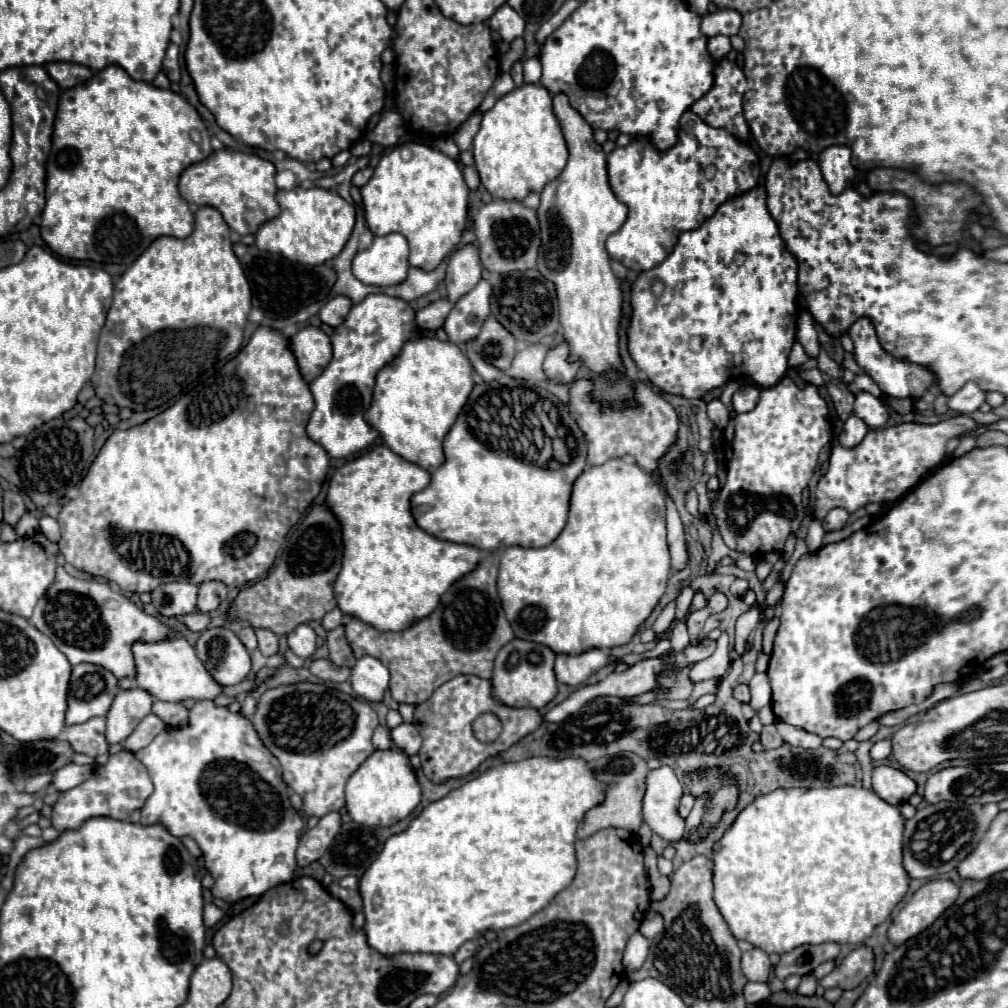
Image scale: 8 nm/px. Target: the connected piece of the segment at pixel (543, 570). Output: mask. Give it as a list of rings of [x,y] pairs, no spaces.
[[[614,457],[614,459],[608,459],[604,465],[584,469],[580,473],[580,477],[574,481],[574,489],[572,489],[572,497],[570,497],[568,523],[566,523],[564,531],[558,535],[558,539],[554,543],[550,543],[546,547],[540,547],[540,549],[508,547],[502,553],[500,571],[498,571],[498,595],[502,599],[502,607],[506,611],[506,617],[512,625],[512,631],[514,631],[516,637],[548,645],[554,653],[574,655],[574,653],[586,651],[590,647],[610,649],[610,647],[628,643],[632,639],[632,635],[636,633],[636,629],[648,619],[648,615],[656,607],[658,599],[664,595],[668,575],[670,575],[670,551],[668,551],[668,543],[666,543],[666,505],[664,505],[664,497],[662,497],[658,485],[654,483],[654,479],[650,477],[650,473],[640,469],[636,463],[628,463],[620,457]]]

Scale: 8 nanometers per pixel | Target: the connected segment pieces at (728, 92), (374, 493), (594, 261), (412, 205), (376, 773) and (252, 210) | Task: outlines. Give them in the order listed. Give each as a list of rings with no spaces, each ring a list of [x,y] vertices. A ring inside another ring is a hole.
[[[718,35],[718,37],[712,37],[708,39],[708,51],[712,53],[714,57],[714,83],[710,87],[708,93],[704,93],[694,105],[692,105],[692,111],[696,115],[700,115],[700,119],[706,119],[708,125],[712,127],[722,127],[726,129],[730,135],[734,135],[736,139],[748,143],[750,141],[750,131],[748,131],[748,123],[742,115],[742,97],[744,97],[744,91],[746,91],[746,77],[742,73],[742,69],[728,61],[728,53],[730,53],[730,39],[726,35]]]
[[[386,445],[344,463],[328,483],[324,505],[340,519],[344,539],[342,569],[334,583],[338,607],[378,631],[402,631],[430,615],[440,595],[478,563],[476,547],[440,541],[414,523],[410,497],[428,483],[426,469],[408,463]]]
[[[556,93],[552,99],[570,155],[564,171],[540,193],[540,207],[536,213],[542,243],[536,269],[556,285],[560,323],[564,329],[564,339],[570,345],[570,359],[580,359],[596,373],[610,367],[624,371],[618,357],[622,293],[618,279],[610,269],[610,255],[606,253],[604,243],[624,225],[628,207],[620,203],[610,189],[606,153],[596,151],[590,145],[594,139],[594,129],[568,103],[564,93]]]
[[[405,143],[395,146],[380,159],[380,163],[374,169],[374,175],[360,189],[360,193],[364,201],[368,229],[374,235],[388,235],[392,231],[402,233],[410,243],[410,265],[412,267],[432,271],[460,241],[462,229],[466,225],[470,189],[464,183],[462,171],[456,165],[456,161],[436,151],[432,146],[422,145],[422,143]]]
[[[374,751],[346,783],[348,815],[362,825],[394,825],[408,817],[420,803],[420,785],[406,755],[396,751]]]
[[[224,147],[214,151],[208,159],[184,169],[184,173],[180,175],[178,189],[188,203],[194,203],[198,207],[202,205],[216,207],[232,231],[240,235],[246,233],[254,235],[262,223],[274,219],[280,213],[280,207],[276,203],[278,189],[274,179],[276,167],[270,161],[252,153],[248,155]]]

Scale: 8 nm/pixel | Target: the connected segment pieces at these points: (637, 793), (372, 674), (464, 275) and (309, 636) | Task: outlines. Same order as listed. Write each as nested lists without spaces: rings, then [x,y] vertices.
[[[618,753],[618,755],[606,755],[606,757],[600,757],[596,761],[590,763],[592,767],[592,773],[596,775],[596,779],[600,783],[604,783],[604,801],[596,807],[592,807],[582,823],[578,825],[578,839],[586,839],[590,835],[594,835],[596,831],[600,829],[606,829],[606,827],[618,827],[618,829],[626,829],[626,831],[632,831],[636,833],[642,825],[642,797],[644,797],[644,779],[648,775],[648,767],[646,767],[646,761],[634,753]]]
[[[360,657],[352,667],[350,683],[354,691],[366,701],[382,701],[390,687],[388,669],[374,657]]]
[[[468,243],[466,247],[450,255],[446,271],[446,289],[450,301],[458,301],[482,279],[482,263],[478,253],[480,249],[476,247],[476,243]]]
[[[298,625],[292,633],[288,633],[288,647],[302,659],[308,659],[316,651],[316,633],[310,625]]]

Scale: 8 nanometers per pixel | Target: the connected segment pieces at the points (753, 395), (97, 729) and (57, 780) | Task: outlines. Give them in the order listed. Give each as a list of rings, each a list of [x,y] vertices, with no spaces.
[[[746,385],[746,387],[742,387],[740,391],[736,391],[734,393],[734,399],[732,399],[732,403],[734,403],[734,411],[736,413],[746,413],[746,411],[752,411],[754,409],[754,405],[758,403],[758,387],[754,387],[754,385]]]
[[[94,717],[82,725],[70,725],[66,729],[66,739],[76,753],[86,753],[90,757],[104,755],[108,749],[106,719]]]
[[[70,763],[70,765],[66,765],[66,767],[62,767],[62,769],[58,769],[58,771],[54,773],[50,785],[52,785],[56,791],[68,791],[68,789],[80,785],[82,781],[86,781],[86,779],[90,777],[90,773],[92,773],[90,767],[88,767],[88,773],[86,773],[86,765]]]

